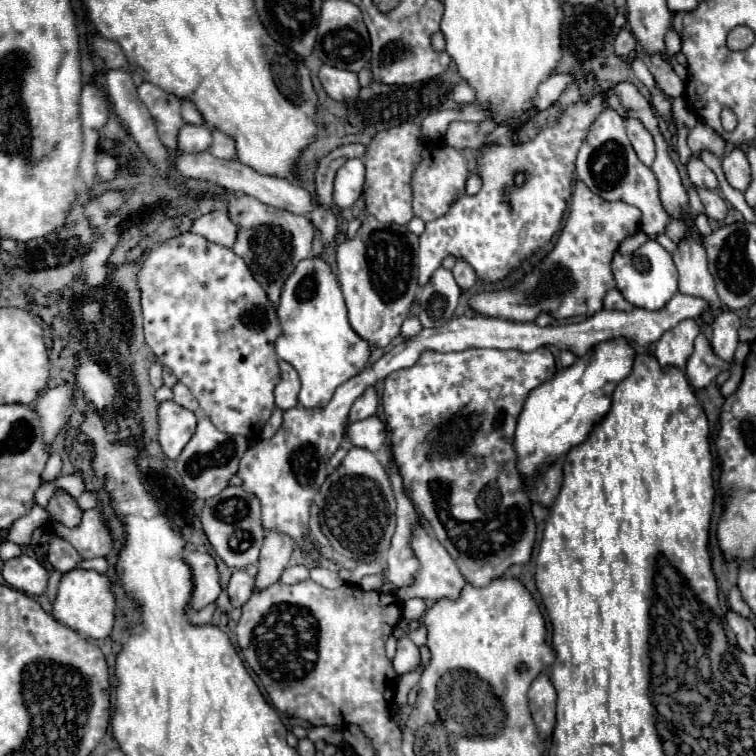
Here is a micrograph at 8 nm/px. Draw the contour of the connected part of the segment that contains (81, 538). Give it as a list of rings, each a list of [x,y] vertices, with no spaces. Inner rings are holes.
[[[101,508],[85,510],[81,526],[77,526],[73,530],[69,530],[57,522],[53,522],[51,528],[57,536],[71,542],[85,560],[107,556],[113,550],[113,534],[109,530],[109,526],[105,524]]]

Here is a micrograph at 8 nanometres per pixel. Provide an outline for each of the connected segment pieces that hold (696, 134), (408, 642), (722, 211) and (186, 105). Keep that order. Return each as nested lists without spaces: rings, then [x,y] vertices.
[[[701,120],[695,124],[695,128],[691,130],[687,144],[693,152],[701,152],[701,150],[711,150],[715,156],[723,156],[725,154],[725,140],[711,130],[709,126],[705,126]]]
[[[409,636],[399,638],[397,642],[397,654],[393,658],[393,668],[397,674],[405,674],[417,668],[419,664],[419,648],[413,644],[413,640]]]
[[[699,188],[697,192],[699,192],[699,198],[701,198],[703,206],[705,206],[705,214],[711,220],[725,220],[725,216],[727,216],[727,204],[719,196],[719,192],[705,190],[705,188]]]
[[[183,100],[183,110],[181,110],[181,114],[183,114],[183,120],[189,122],[189,124],[203,124],[203,122],[205,122],[205,120],[201,118],[201,112],[197,110],[197,106],[195,106],[193,102],[189,102],[189,100]]]

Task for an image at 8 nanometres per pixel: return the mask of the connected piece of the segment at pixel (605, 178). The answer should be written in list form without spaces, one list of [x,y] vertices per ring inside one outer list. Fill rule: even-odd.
[[[605,104],[601,114],[591,124],[587,138],[579,148],[575,170],[577,170],[577,178],[583,180],[587,184],[587,188],[591,192],[595,192],[597,196],[611,200],[611,202],[621,200],[631,206],[637,206],[643,214],[643,218],[641,218],[643,232],[665,234],[671,218],[669,218],[669,214],[665,214],[665,208],[661,206],[657,178],[655,178],[653,170],[637,158],[635,150],[625,134],[623,116],[619,116],[609,104]]]

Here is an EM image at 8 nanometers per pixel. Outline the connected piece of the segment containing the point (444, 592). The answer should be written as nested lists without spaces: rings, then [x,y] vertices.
[[[419,526],[419,528],[415,528],[415,532],[413,532],[411,546],[413,546],[413,550],[415,550],[419,562],[421,562],[421,568],[419,568],[419,572],[417,572],[415,582],[413,582],[411,586],[407,586],[407,588],[401,588],[401,590],[397,592],[397,598],[401,598],[401,602],[405,602],[405,600],[409,600],[409,598],[413,598],[413,596],[427,598],[427,600],[435,600],[435,602],[441,600],[441,598],[449,598],[449,600],[459,598],[459,596],[461,596],[461,590],[463,590],[463,586],[465,586],[467,582],[465,582],[463,574],[459,572],[457,564],[453,562],[453,558],[449,556],[449,552],[437,542],[437,538],[435,538],[431,532],[427,532],[425,526]]]

